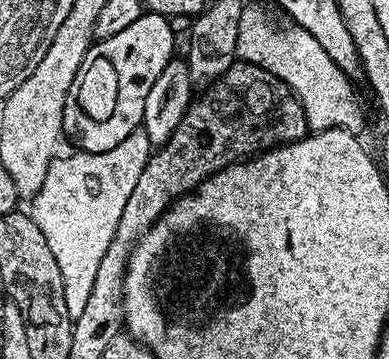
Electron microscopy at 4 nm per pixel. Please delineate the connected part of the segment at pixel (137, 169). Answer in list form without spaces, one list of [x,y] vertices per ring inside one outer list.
[[[139,127],[132,130],[128,139],[116,143],[103,153],[84,153],[74,151],[71,157],[55,156],[48,167],[48,173],[44,175],[44,183],[40,191],[32,199],[32,216],[44,238],[48,241],[56,262],[60,265],[62,281],[64,284],[64,297],[68,315],[71,319],[80,317],[84,311],[88,297],[92,293],[93,280],[96,279],[96,270],[100,267],[100,259],[104,259],[104,252],[112,241],[116,227],[120,223],[120,215],[124,215],[124,203],[131,201],[130,196],[139,188],[138,180],[143,179],[147,172],[146,164],[152,154],[152,146],[146,130]]]

